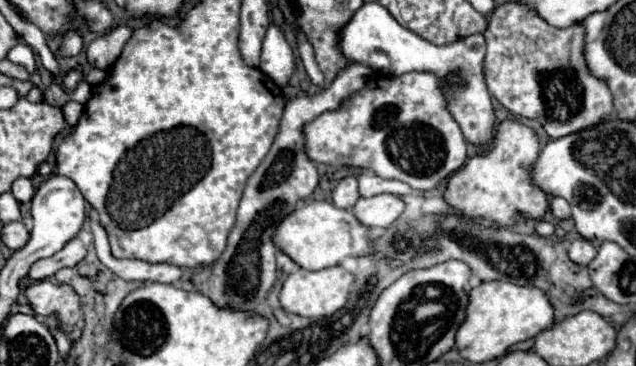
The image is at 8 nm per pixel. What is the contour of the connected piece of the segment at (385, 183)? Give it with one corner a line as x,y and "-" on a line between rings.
363,173
359,177
359,195
361,197
373,197
381,193
393,193
393,195
409,195
413,189
407,183
401,183
397,179
381,179
375,173

